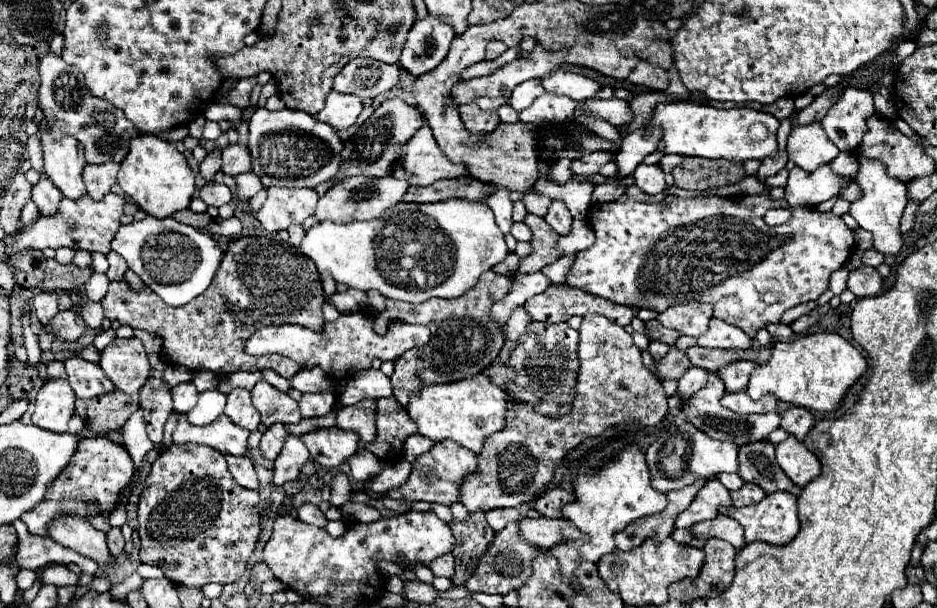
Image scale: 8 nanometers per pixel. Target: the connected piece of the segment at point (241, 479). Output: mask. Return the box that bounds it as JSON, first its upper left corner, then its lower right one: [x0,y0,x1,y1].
[226,456,260,490]

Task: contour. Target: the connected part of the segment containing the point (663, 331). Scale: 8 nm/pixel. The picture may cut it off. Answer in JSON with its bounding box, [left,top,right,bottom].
[646,320,680,344]

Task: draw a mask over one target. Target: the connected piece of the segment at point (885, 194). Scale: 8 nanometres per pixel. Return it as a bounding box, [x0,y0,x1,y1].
[848,160,908,254]

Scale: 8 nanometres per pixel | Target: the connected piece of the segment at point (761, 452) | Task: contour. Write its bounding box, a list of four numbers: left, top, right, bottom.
[738,440,792,494]

